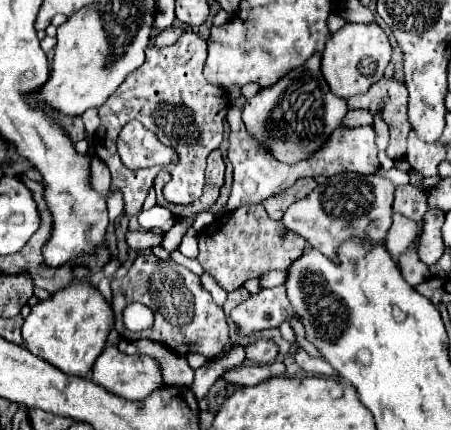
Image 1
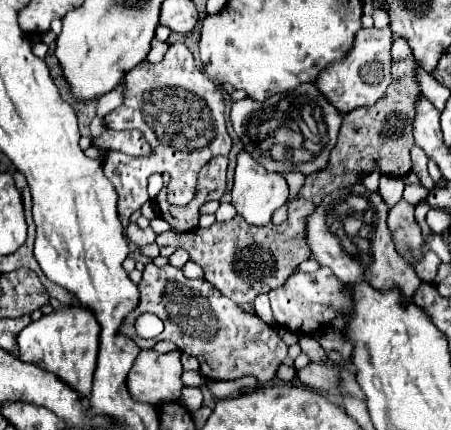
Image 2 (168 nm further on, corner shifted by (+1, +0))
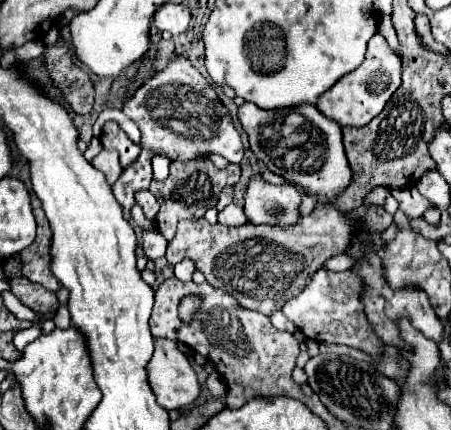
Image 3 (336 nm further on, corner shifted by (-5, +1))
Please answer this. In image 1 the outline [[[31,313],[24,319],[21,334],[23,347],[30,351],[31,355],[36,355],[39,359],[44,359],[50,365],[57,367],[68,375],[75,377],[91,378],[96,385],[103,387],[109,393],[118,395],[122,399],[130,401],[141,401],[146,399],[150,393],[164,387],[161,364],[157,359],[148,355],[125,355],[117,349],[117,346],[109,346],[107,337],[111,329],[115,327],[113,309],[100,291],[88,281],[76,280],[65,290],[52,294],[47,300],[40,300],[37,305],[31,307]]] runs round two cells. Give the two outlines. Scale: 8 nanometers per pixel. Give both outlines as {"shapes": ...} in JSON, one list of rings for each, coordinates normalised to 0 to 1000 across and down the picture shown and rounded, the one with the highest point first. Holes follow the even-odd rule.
{"shapes":[[[[169,651],[144,674],[115,684],[100,700],[89,698],[69,716],[47,763],[51,807],[131,863],[197,879],[211,840],[239,805],[235,788],[246,765],[255,760],[251,719],[222,677],[191,651]]],[[[242,802],[211,840],[200,879],[213,895],[228,900],[242,914],[288,933],[324,928],[333,914],[366,898],[357,847],[348,835],[328,826],[277,826],[259,812],[259,805]]]]}

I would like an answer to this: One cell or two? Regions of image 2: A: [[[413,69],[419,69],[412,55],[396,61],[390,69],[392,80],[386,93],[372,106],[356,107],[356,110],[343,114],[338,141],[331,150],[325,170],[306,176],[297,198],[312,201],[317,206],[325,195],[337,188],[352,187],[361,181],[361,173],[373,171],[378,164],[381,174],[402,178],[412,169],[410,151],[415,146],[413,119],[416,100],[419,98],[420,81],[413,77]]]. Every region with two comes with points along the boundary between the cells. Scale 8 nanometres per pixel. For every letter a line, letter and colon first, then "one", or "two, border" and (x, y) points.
A: one

